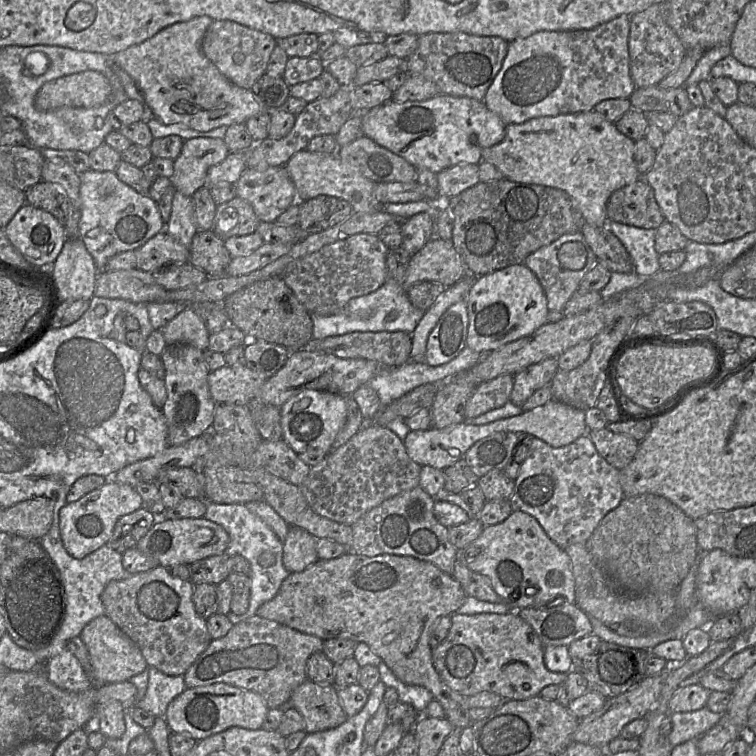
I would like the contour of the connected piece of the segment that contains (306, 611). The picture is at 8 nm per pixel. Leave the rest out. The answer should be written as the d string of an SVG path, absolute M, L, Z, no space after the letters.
M345 553L333 559L319 559L305 570L291 573L282 582L276 596L262 604L256 615L322 640L350 639L367 644L403 683L429 690L443 707L449 722L462 730L472 724L466 696L453 691L442 681L432 662L430 637L436 622L443 616L454 614L467 597L452 575L430 562L394 554L368 557Z

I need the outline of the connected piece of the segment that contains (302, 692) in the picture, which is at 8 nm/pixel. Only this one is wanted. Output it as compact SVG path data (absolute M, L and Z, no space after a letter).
M306 679L292 692L289 701L290 705L302 715L308 734L336 728L348 718L339 703L338 688L334 684L319 684Z

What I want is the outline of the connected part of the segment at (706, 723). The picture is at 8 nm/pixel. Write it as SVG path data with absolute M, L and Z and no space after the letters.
M707 707L690 712L670 713L672 730L668 740L672 747L691 739L698 739L708 732L720 720L722 714Z

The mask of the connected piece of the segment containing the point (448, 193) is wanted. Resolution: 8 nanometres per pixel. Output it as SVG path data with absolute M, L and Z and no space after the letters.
M461 163L437 173L439 201L460 194L480 182L479 165Z

